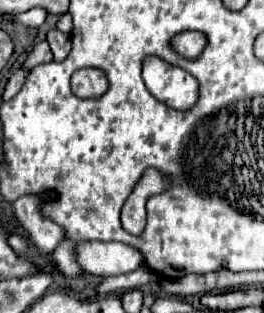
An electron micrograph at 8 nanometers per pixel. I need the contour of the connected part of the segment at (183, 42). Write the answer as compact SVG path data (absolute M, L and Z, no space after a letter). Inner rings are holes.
M187 31L187 33L181 33L177 35L177 39L173 41L173 47L177 51L181 51L183 57L199 57L203 47L205 47L205 35L203 33L197 33L197 31Z

